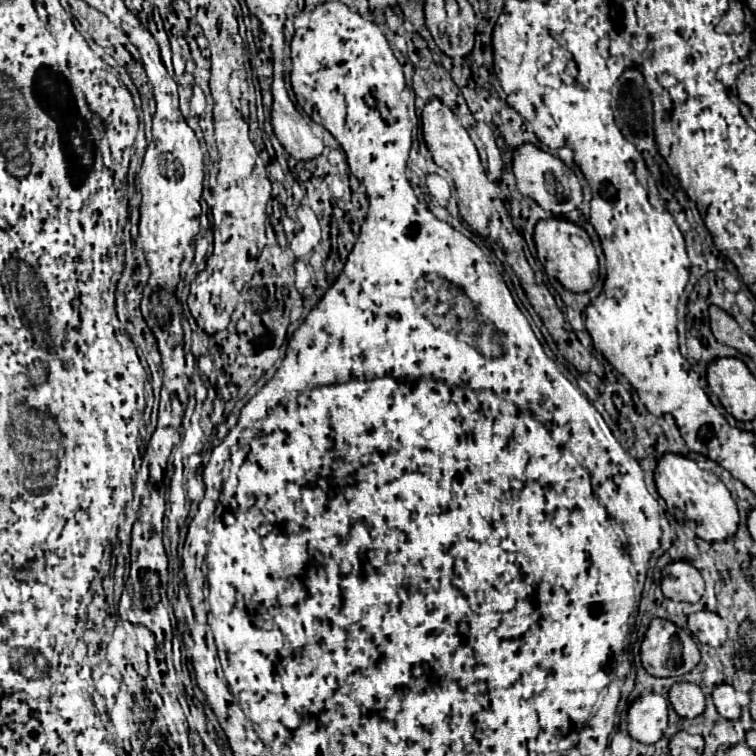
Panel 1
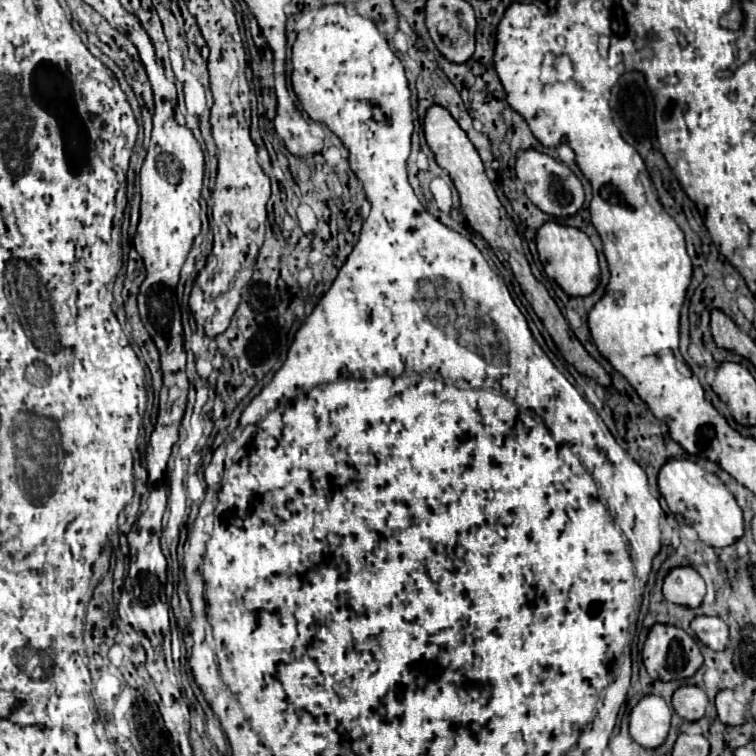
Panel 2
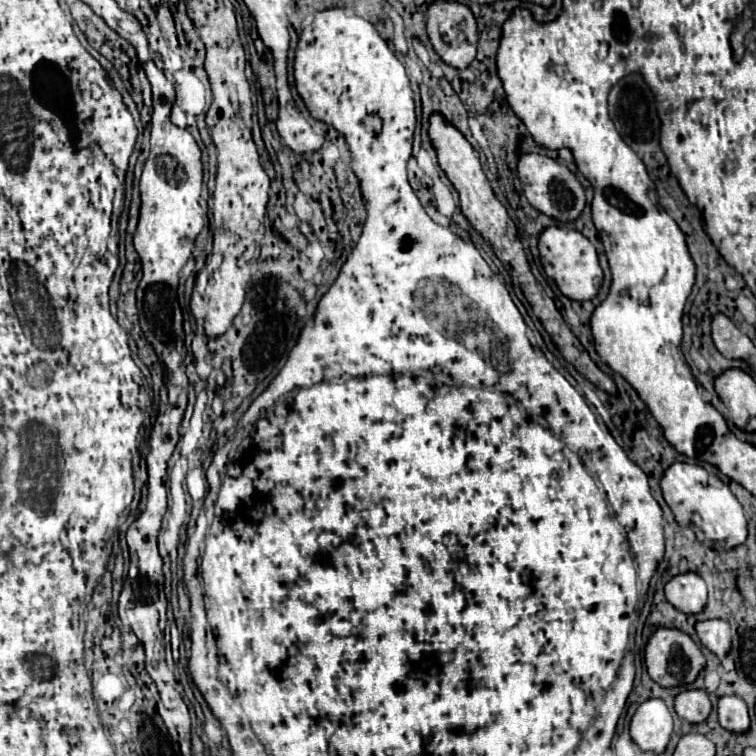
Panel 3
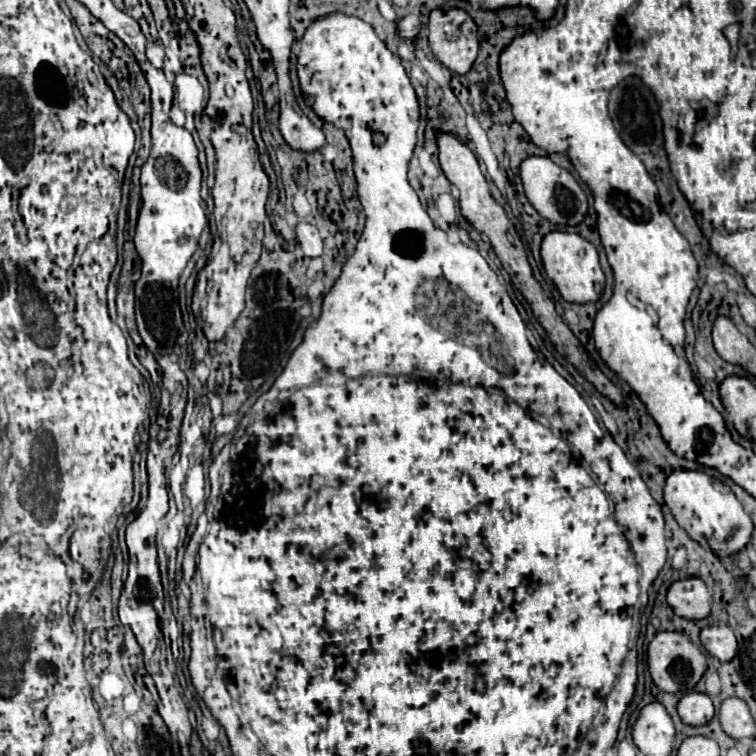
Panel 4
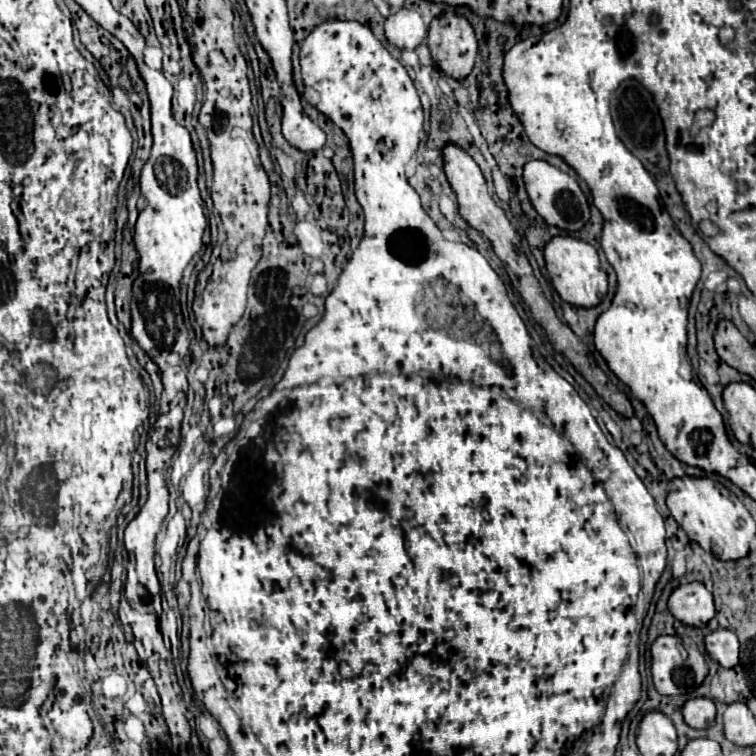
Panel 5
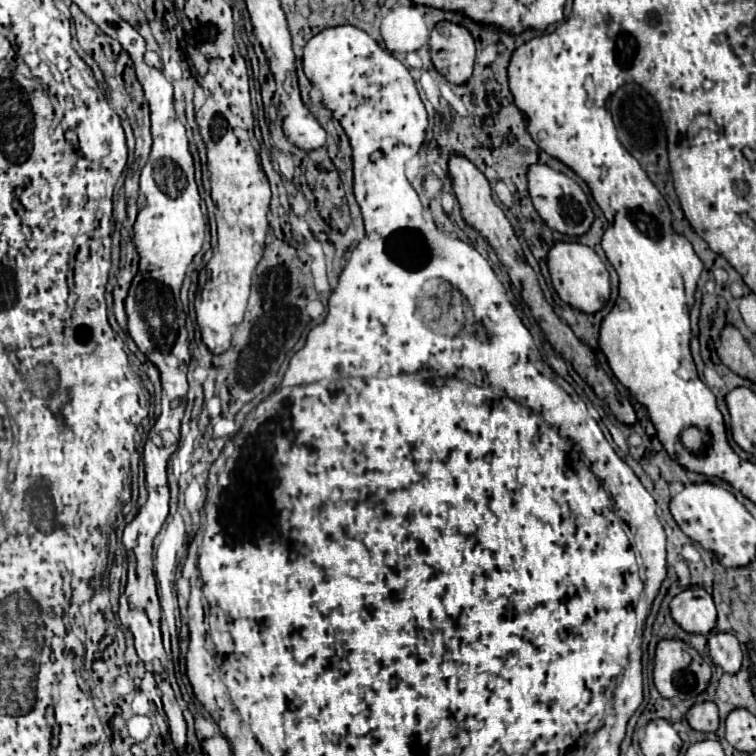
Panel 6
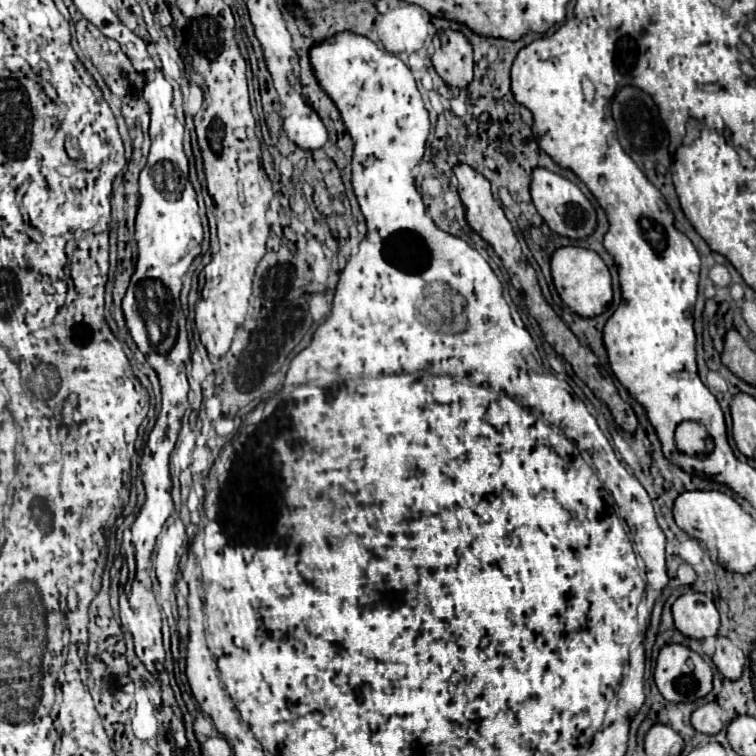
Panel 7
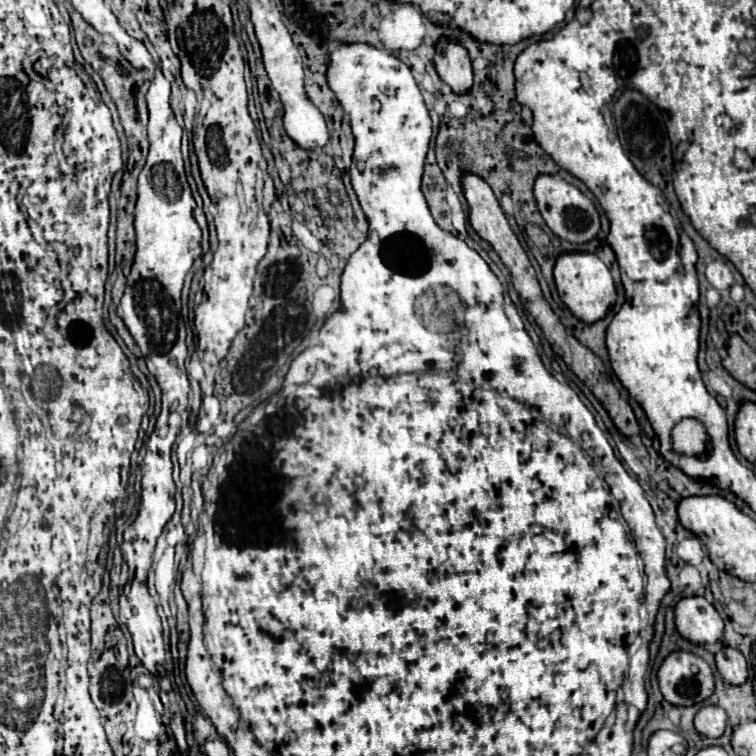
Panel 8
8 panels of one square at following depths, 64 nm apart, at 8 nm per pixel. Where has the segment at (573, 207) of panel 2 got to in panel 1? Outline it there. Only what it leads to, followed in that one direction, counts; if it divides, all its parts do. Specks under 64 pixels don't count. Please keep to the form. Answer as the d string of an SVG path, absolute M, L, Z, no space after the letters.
M524 144L518 148L516 156L514 156L514 174L516 174L516 188L522 196L528 196L530 200L534 200L542 210L554 214L554 216L566 216L570 214L574 208L578 208L582 204L582 188L580 182L576 180L576 176L568 170L568 166L564 166L558 158L536 150L530 144Z

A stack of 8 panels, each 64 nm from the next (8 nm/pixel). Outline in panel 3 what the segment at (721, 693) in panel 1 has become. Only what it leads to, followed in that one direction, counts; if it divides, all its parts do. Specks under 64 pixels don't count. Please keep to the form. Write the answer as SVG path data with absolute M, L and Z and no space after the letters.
M722 696L718 702L718 720L720 726L734 734L744 734L750 728L748 708L738 696Z

